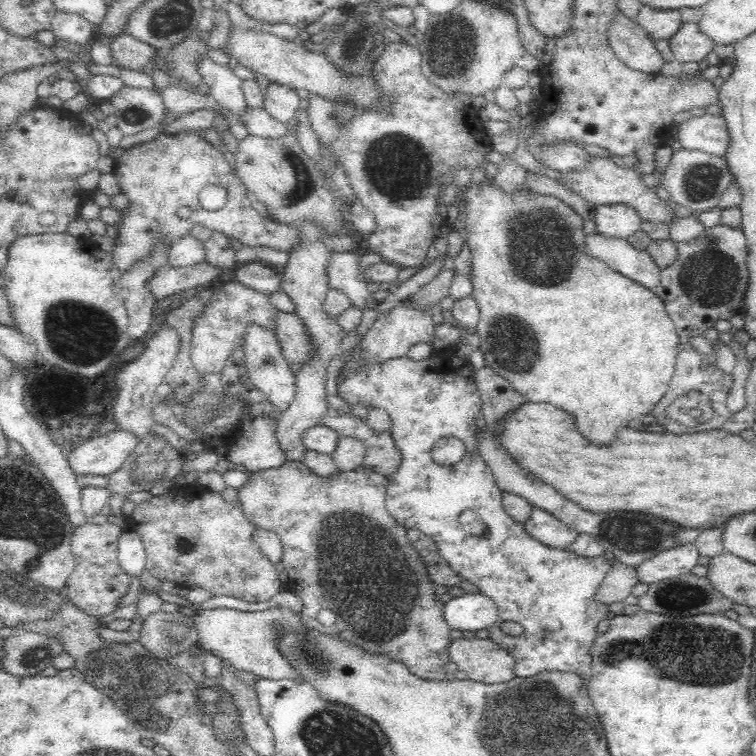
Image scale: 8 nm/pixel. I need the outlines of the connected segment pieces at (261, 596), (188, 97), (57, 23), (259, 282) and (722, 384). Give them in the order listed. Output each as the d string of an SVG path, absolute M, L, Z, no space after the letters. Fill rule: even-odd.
M148 486L148 496L144 498L144 500L140 500L140 502L135 503L135 507L132 511L128 522L133 526L134 529L137 530L137 533L142 537L143 545L145 548L145 569L148 572L151 572L156 576L156 578L160 579L173 579L177 581L179 586L188 586L188 584L199 584L200 586L205 586L208 590L212 591L213 595L228 595L239 598L240 600L247 600L248 602L264 602L269 598L272 598L275 594L280 592L280 588L282 588L282 580L280 580L280 576L278 570L276 569L275 563L272 562L263 552L262 549L252 540L252 530L254 530L255 526L251 523L251 521L246 518L243 510L236 506L230 505L230 503L226 503L224 497L218 491L208 490L207 493L196 494L196 492L172 492L168 489L166 494L162 495L151 495L149 494L150 486Z
M172 85L164 86L158 90L159 95L163 98L165 108L176 110L177 114L186 114L190 110L198 108L218 108L221 109L212 98L212 95L196 95L182 88Z
M56 11L50 22L50 30L57 39L85 44L94 36L94 25L78 14Z
M258 261L236 266L234 279L247 288L270 296L276 294L282 282L282 277L274 269L262 266Z
M682 341L678 345L677 363L676 367L670 380L669 386L662 395L662 398L658 402L654 403L650 414L656 418L656 424L660 424L660 427L664 428L668 432L673 432L674 434L688 433L691 430L696 432L706 432L707 430L722 429L724 422L728 420L731 415L731 411L726 407L726 400L728 400L728 394L732 390L734 383L733 374L727 374L723 372L716 366L716 363L710 363L704 359L704 356L698 352L697 349L692 347L686 341ZM688 392L700 392L700 394L705 394L707 396L707 402L712 403L712 419L706 422L698 422L692 428L678 422L672 421L671 418L666 416L666 409L670 406L671 402L674 402L677 398Z

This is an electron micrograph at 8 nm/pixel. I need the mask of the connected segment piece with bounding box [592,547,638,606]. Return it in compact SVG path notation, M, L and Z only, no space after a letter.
M606 547L603 555L607 560L612 560L614 566L604 577L602 584L594 592L592 598L595 603L608 606L630 596L633 587L638 583L638 579L634 578L634 567L626 567L618 561L615 562L614 551Z

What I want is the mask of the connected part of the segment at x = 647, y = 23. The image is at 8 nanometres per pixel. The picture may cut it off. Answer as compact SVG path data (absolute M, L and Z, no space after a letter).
M644 6L640 7L636 22L654 44L660 40L670 42L685 23L682 21L681 10L656 11Z

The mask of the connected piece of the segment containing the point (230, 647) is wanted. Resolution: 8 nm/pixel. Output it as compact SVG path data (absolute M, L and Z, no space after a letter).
M281 607L255 612L232 608L208 608L198 611L192 617L201 646L219 655L229 665L253 671L254 674L265 674L268 679L300 679L294 673L294 669L286 664L286 660L278 653L278 649L274 648L274 641L270 638L270 629L266 629L266 622L274 618L285 618L289 626L297 625L301 619L294 612Z

